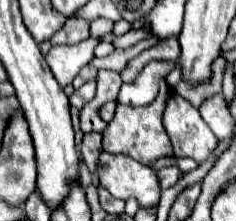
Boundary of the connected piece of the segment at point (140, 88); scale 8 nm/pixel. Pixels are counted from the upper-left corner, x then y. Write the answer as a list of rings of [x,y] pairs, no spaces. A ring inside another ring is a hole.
[[[172,60],[148,62],[134,82],[122,84],[118,102],[133,107],[150,104],[159,92],[160,78],[166,78],[166,74],[170,70],[174,70],[174,66],[176,66],[176,62],[172,62]]]

